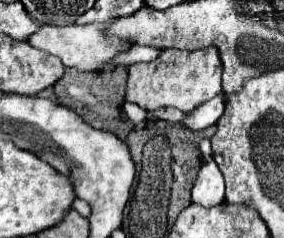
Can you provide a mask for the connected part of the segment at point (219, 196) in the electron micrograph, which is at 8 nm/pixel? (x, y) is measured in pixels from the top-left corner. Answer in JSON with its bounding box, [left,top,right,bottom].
[193,160,225,206]

